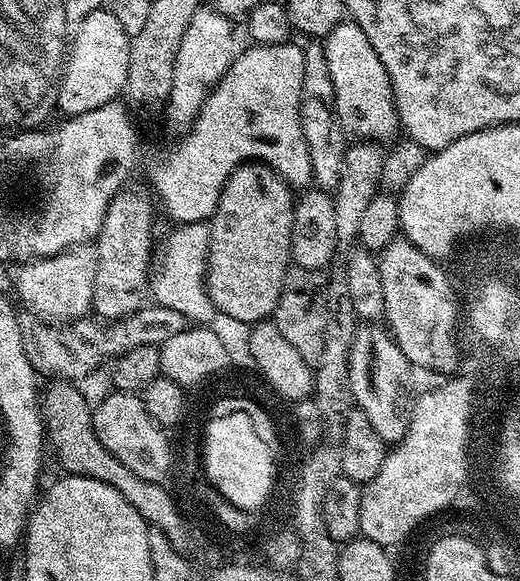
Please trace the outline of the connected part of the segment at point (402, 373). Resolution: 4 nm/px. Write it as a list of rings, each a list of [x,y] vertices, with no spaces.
[[[362,324],[354,333],[352,348],[348,352],[348,384],[352,388],[354,406],[368,416],[372,428],[376,428],[377,434],[388,444],[396,444],[408,432],[408,424],[412,420],[414,400],[410,397],[410,376],[407,371],[411,367],[410,362],[400,352],[400,348],[390,337],[389,329],[378,324]]]

